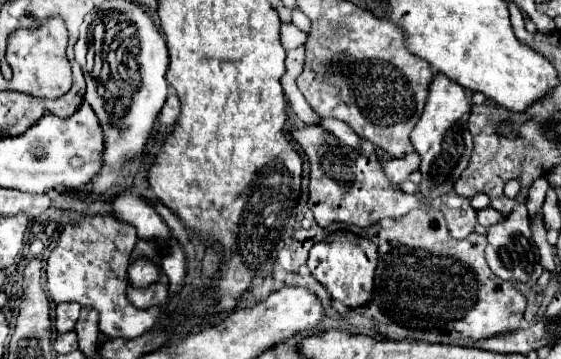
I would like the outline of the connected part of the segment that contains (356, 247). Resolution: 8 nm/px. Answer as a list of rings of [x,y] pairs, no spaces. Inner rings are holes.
[[[336,231],[328,235],[324,241],[316,243],[310,249],[308,269],[316,281],[320,281],[330,297],[350,309],[362,307],[370,303],[370,295],[374,291],[374,271],[378,263],[376,245],[370,239],[362,239],[350,231]]]

